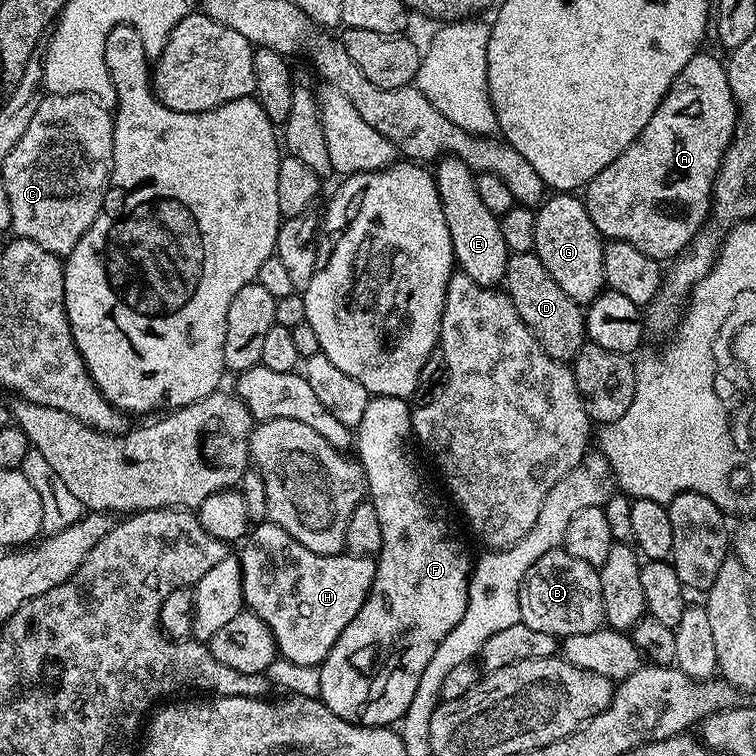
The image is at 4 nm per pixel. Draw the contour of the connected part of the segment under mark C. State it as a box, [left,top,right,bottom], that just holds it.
[2,94,114,258]

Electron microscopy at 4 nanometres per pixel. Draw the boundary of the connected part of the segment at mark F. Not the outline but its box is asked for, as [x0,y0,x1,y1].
[319,396,474,728]

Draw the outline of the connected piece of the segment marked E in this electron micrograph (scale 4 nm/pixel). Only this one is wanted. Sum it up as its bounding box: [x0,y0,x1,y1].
[434,156,510,288]

